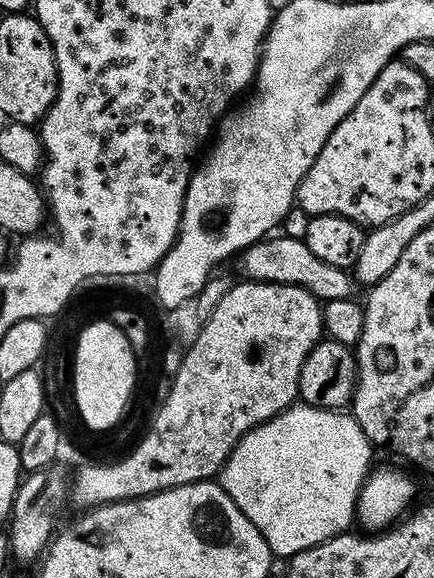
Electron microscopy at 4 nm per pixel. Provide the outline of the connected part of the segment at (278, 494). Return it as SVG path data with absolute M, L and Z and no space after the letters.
M294 404L244 434L222 466L219 484L227 496L235 500L239 512L259 528L263 540L267 540L270 555L277 557L278 554L282 560L288 560L303 552L303 548L311 548L336 534L346 533L352 527L349 525L354 525L357 498L374 465L373 453L373 443L363 428L359 428L352 413Z

